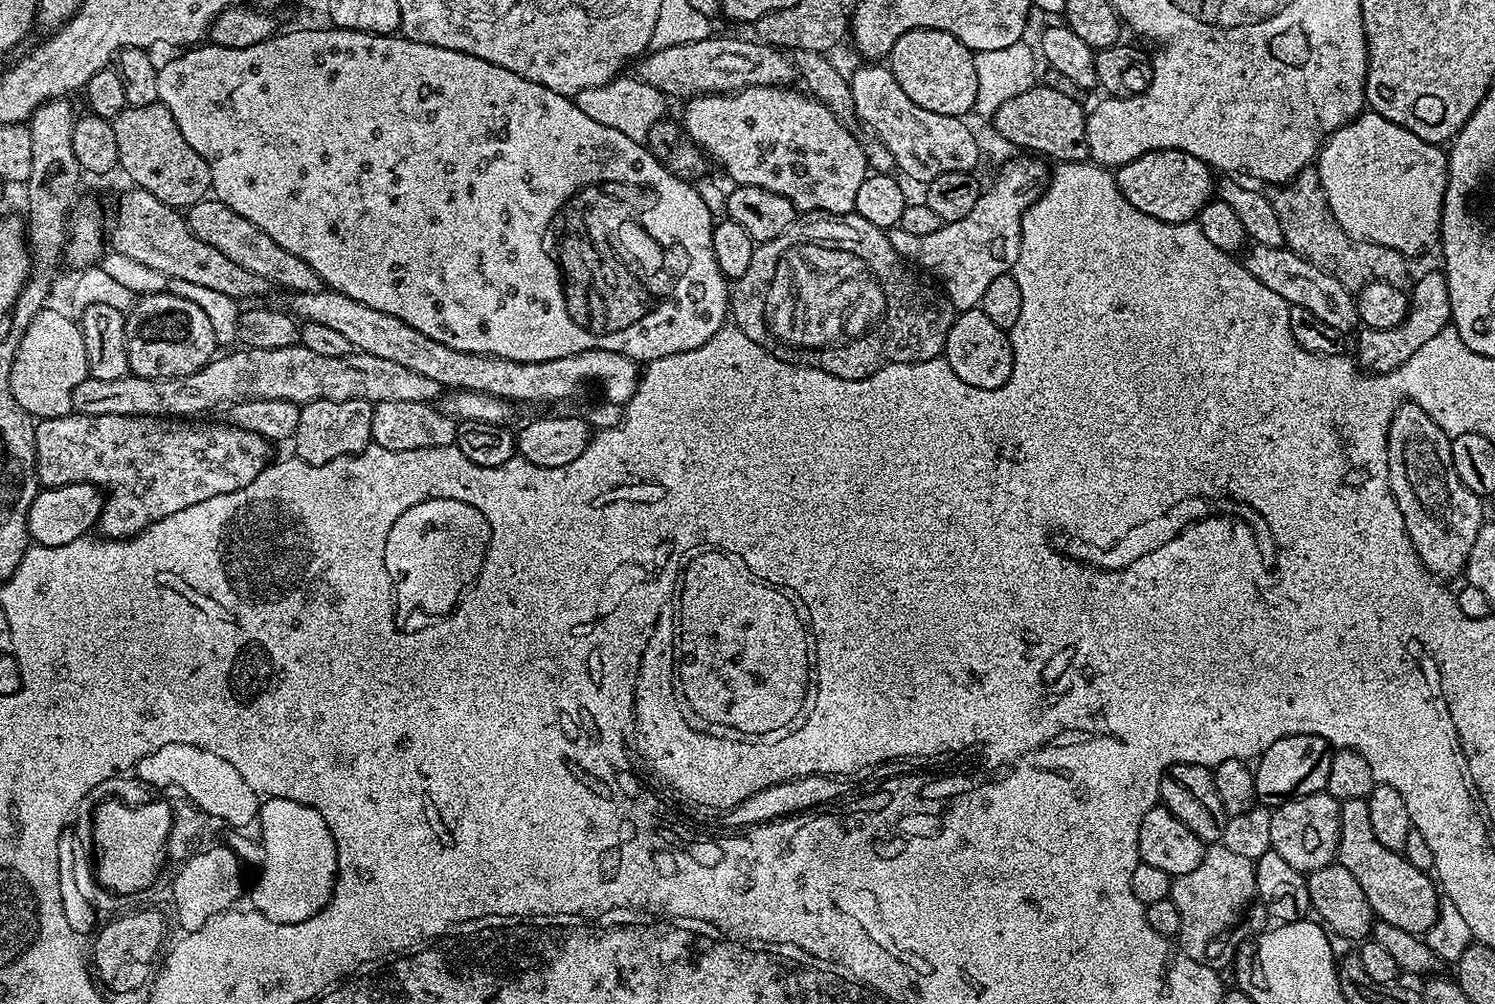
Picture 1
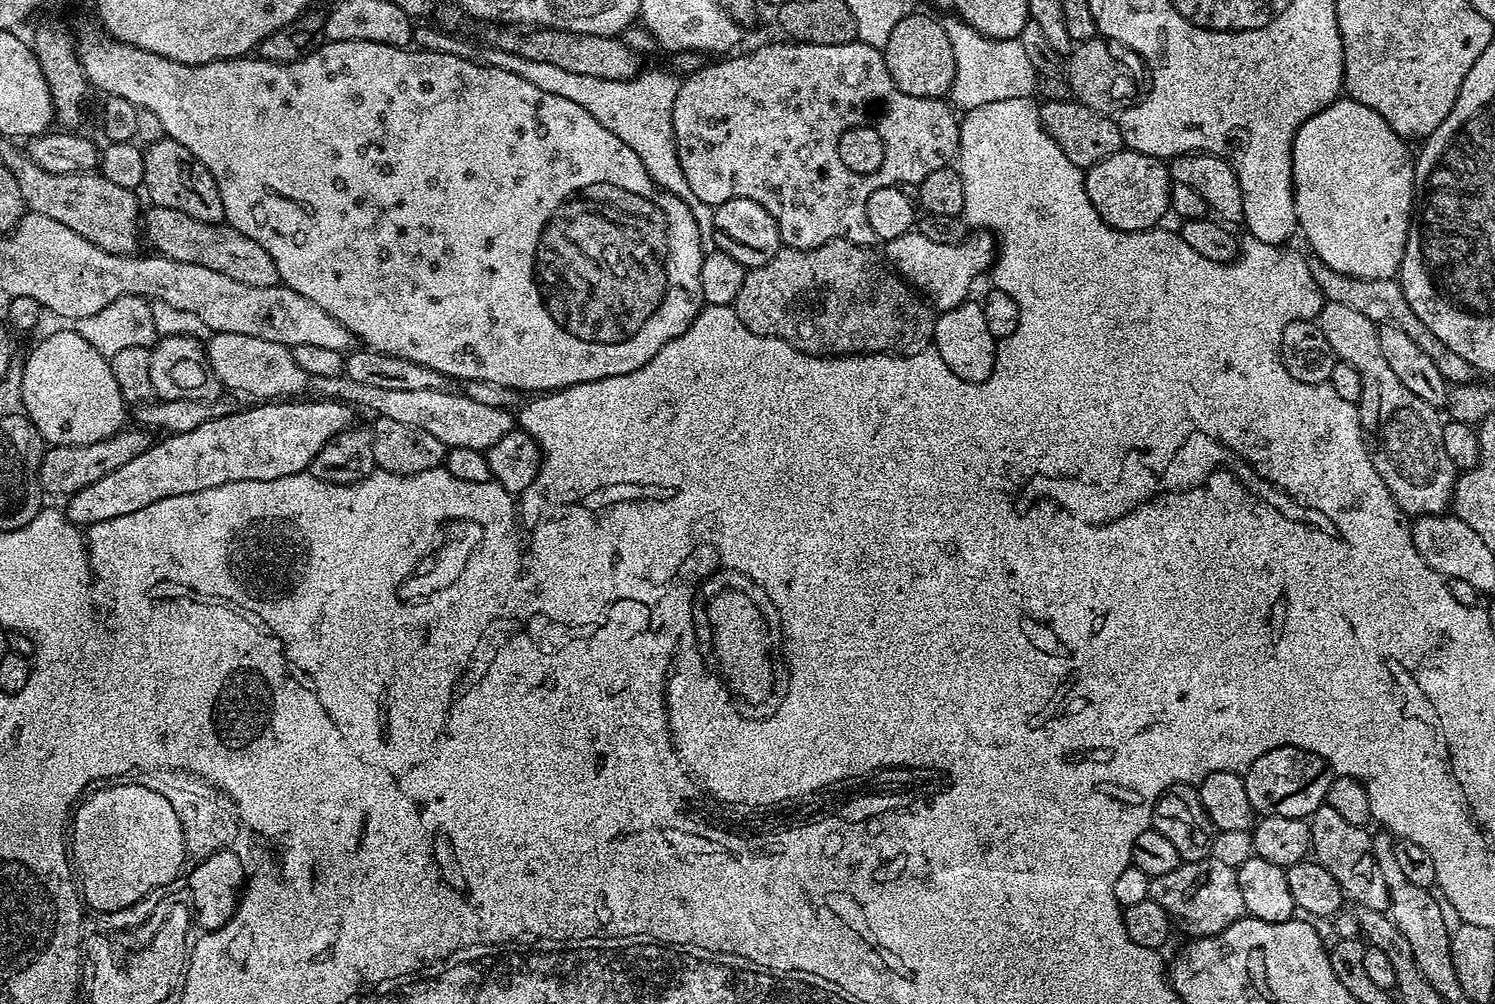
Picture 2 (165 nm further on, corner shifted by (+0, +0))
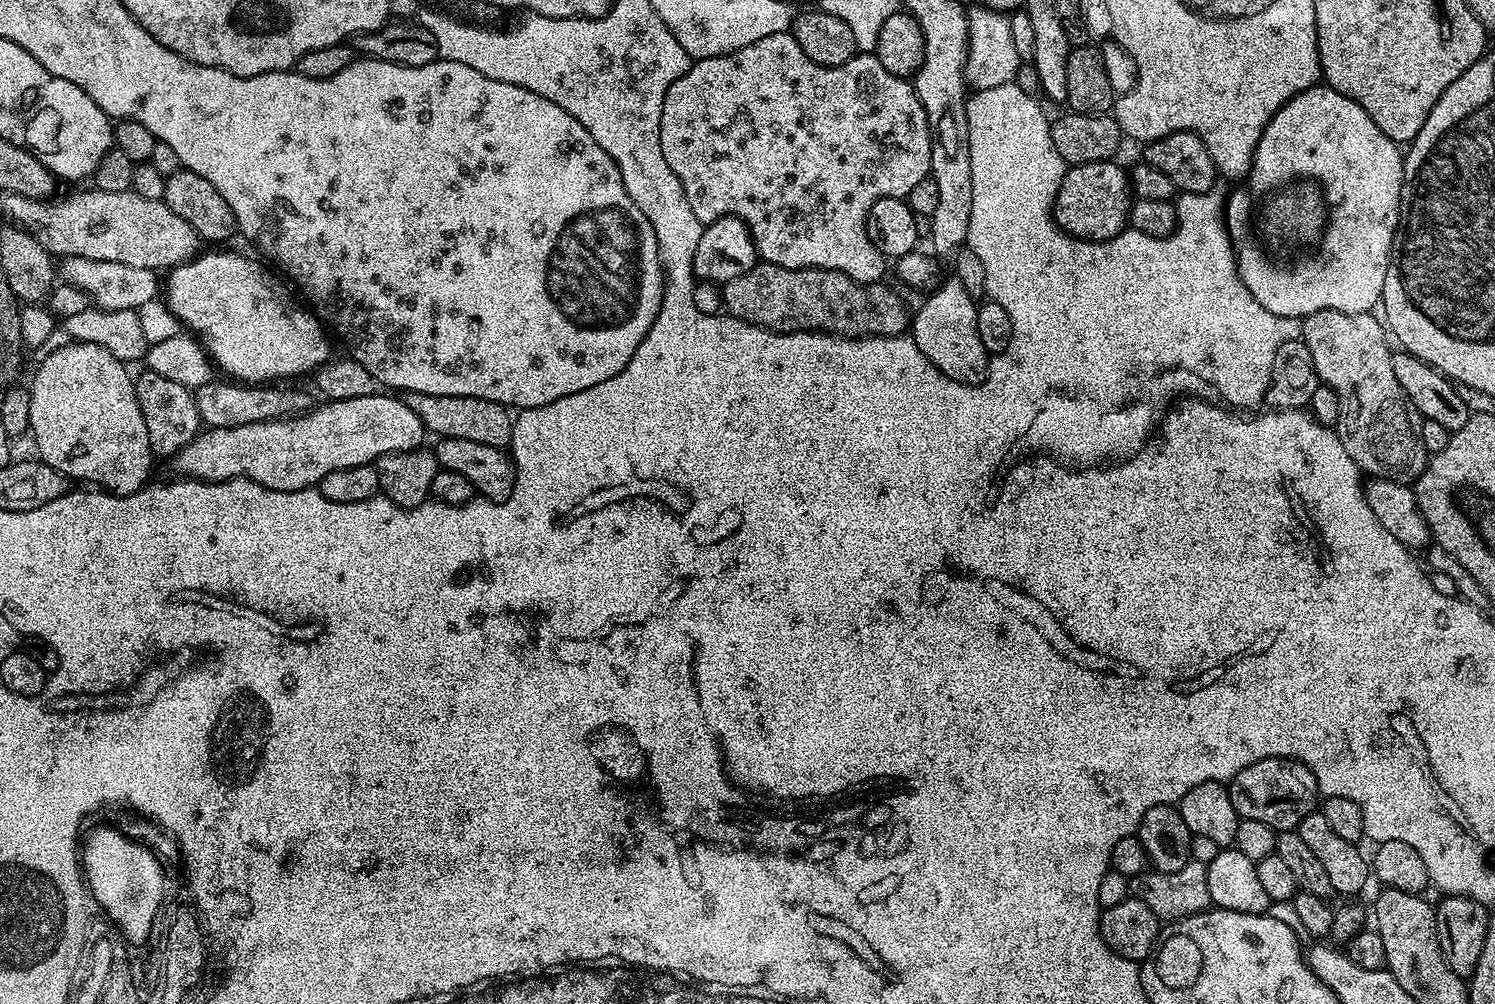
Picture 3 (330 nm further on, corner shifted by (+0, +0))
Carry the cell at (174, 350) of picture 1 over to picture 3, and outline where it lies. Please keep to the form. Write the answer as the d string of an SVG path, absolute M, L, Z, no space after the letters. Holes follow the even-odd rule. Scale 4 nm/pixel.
M213 382L195 389L198 414L208 428L233 428L250 426L263 420L283 420L289 416L303 416L314 407L311 391L308 393L298 388L288 388L292 386L243 386L238 382L224 383L228 384Z

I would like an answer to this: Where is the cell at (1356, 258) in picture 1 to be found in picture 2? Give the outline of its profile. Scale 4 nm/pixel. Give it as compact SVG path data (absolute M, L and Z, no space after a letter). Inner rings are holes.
M1319 262L1313 263L1311 270L1314 274L1314 282L1318 282L1327 303L1339 302L1341 306L1350 306L1351 309L1365 315L1366 318L1370 318L1377 324L1390 323L1405 330L1406 334L1409 334L1410 338L1413 338L1414 342L1426 351L1430 360L1434 362L1434 366L1438 367L1444 380L1447 380L1448 383L1457 385L1473 381L1476 374L1475 369L1426 328L1426 324L1410 310L1410 304L1406 302L1399 283L1395 279L1356 280L1353 276L1343 276L1340 272L1330 270L1325 264Z

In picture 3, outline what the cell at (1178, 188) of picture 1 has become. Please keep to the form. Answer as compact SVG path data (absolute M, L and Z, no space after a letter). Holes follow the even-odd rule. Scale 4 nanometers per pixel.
M1099 160L1074 164L1065 171L1058 186L1058 194L1052 207L1052 219L1056 221L1061 232L1075 236L1078 240L1112 240L1118 233L1125 231L1133 199L1129 177L1125 169L1123 172L1116 162Z

